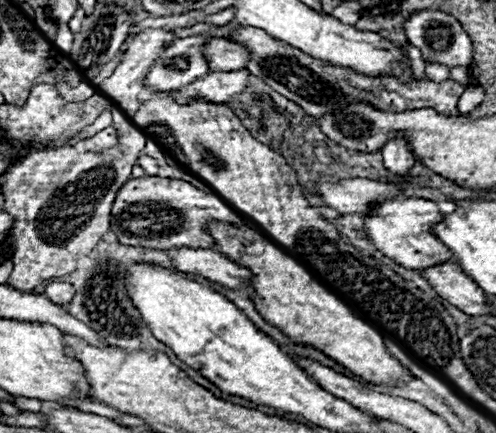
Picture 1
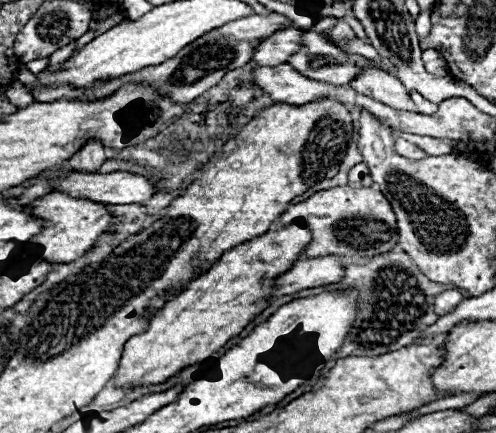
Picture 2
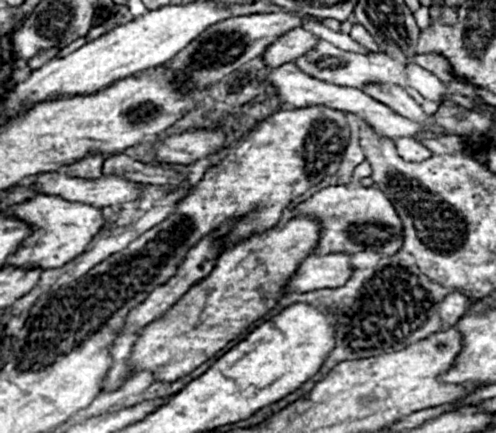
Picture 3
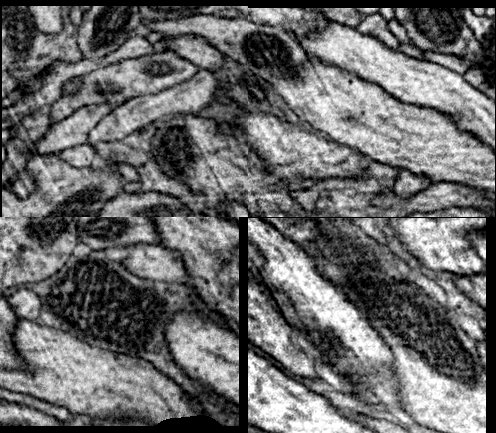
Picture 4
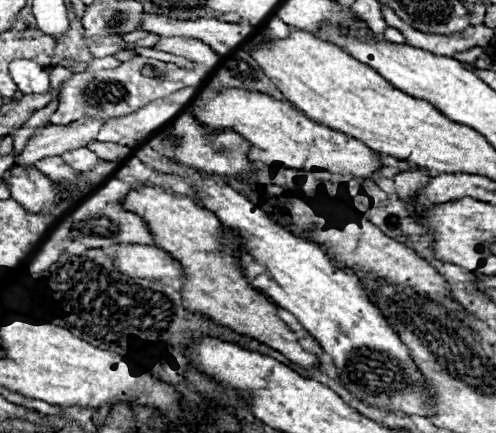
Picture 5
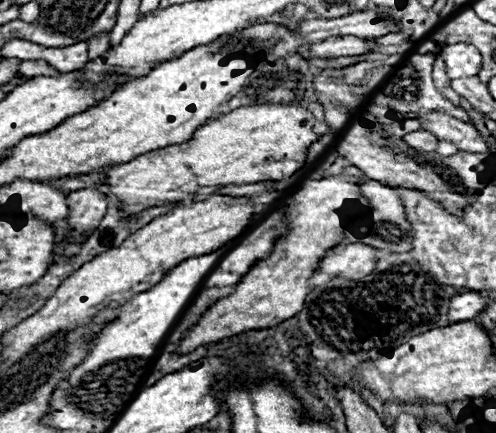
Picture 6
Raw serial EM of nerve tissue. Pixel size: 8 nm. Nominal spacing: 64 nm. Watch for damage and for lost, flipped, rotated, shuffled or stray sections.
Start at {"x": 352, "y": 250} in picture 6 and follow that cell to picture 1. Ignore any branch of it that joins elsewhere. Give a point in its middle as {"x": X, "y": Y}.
{"x": 206, "y": 262}

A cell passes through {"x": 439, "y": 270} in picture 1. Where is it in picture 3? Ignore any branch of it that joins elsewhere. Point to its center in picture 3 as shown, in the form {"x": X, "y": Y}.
{"x": 1, "y": 291}

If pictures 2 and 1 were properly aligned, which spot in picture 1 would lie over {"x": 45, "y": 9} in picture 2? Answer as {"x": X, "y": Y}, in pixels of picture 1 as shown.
{"x": 446, "y": 14}

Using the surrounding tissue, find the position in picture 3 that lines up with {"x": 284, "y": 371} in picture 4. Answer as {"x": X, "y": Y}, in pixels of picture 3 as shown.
{"x": 200, "y": 370}

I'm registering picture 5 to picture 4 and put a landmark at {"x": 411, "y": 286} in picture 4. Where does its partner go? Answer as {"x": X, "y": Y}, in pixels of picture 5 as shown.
{"x": 417, "y": 280}

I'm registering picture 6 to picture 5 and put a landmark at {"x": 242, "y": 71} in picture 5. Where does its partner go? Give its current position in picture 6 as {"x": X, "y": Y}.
{"x": 254, "y": 91}

